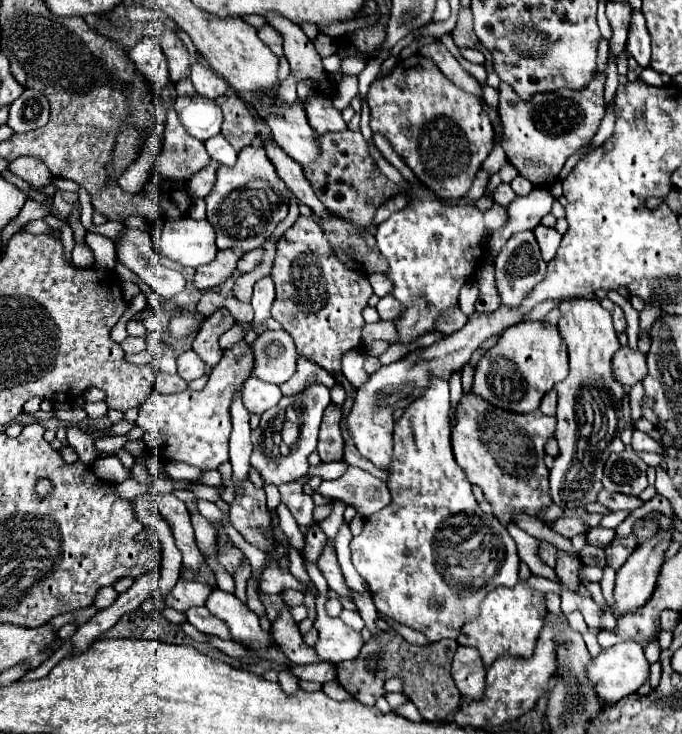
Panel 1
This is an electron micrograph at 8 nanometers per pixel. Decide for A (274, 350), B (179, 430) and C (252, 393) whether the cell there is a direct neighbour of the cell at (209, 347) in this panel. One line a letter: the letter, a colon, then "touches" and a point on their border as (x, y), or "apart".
A: apart
B: touches (216, 363)
C: apart

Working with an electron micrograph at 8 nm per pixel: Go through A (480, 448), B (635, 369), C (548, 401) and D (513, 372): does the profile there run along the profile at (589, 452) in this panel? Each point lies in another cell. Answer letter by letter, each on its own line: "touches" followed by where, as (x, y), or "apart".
A: touches (549, 487)
B: touches (611, 369)
C: touches (557, 401)
D: touches (567, 357)

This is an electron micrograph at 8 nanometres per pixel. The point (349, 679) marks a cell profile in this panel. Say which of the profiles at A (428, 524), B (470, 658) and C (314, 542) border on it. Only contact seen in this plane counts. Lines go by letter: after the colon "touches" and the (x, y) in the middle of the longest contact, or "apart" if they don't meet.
A: touches (444, 639)
B: touches (451, 675)
C: apart

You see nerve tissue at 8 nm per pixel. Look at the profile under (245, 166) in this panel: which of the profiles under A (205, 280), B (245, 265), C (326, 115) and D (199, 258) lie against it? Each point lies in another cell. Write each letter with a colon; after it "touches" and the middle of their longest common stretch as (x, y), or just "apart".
A: touches (232, 247)
B: touches (253, 249)
C: apart
D: touches (214, 232)

